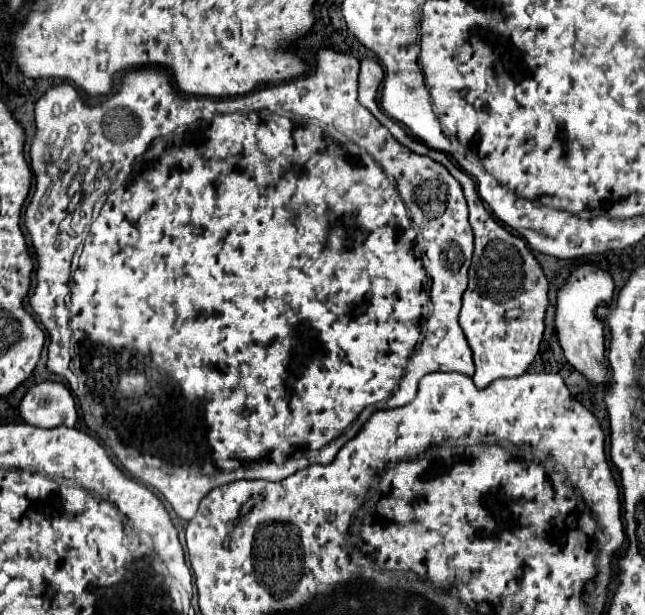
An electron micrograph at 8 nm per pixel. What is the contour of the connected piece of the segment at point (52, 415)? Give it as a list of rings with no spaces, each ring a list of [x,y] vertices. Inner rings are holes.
[[[44,381],[44,383],[30,387],[20,403],[20,413],[26,423],[36,425],[36,427],[44,427],[44,429],[52,429],[52,427],[60,427],[60,425],[74,427],[74,423],[78,419],[74,397],[60,381]]]

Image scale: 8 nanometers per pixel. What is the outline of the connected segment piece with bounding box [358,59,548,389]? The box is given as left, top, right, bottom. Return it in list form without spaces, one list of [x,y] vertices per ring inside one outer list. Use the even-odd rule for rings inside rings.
[[[364,59],[360,65],[360,85],[358,85],[358,101],[364,105],[394,137],[398,143],[408,147],[418,155],[426,155],[440,165],[444,165],[462,185],[468,209],[470,209],[470,225],[474,231],[474,257],[470,267],[470,283],[464,291],[462,309],[460,309],[460,327],[468,339],[468,345],[474,353],[474,385],[478,389],[486,389],[494,379],[500,377],[518,377],[528,365],[534,361],[542,333],[544,333],[544,313],[548,307],[548,281],[534,259],[528,245],[508,233],[502,225],[494,221],[494,217],[486,211],[482,199],[476,193],[474,181],[460,167],[456,167],[442,151],[430,149],[410,137],[406,129],[402,129],[396,121],[386,117],[386,113],[378,105],[378,87],[384,79],[384,69],[374,59]]]

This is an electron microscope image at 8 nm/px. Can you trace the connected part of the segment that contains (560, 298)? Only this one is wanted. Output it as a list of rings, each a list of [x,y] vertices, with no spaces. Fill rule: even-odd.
[[[584,263],[584,265],[576,267],[568,275],[568,279],[558,289],[558,295],[556,295],[556,331],[558,331],[560,345],[564,349],[564,355],[566,355],[568,363],[574,369],[578,369],[580,373],[584,373],[588,377],[588,381],[592,381],[592,383],[606,383],[606,377],[608,377],[608,369],[604,363],[604,325],[596,317],[594,311],[600,303],[610,303],[612,295],[614,295],[614,281],[612,281],[610,273],[600,269],[598,265],[592,265],[592,263]]]

